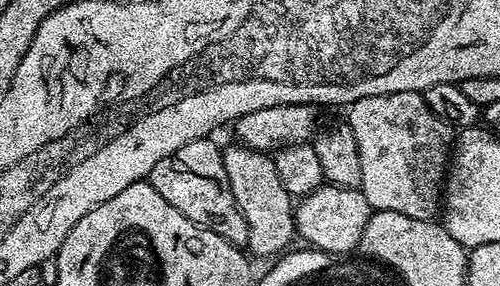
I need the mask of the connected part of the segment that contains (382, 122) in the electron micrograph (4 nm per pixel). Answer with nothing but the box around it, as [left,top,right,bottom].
[348,93,455,220]

